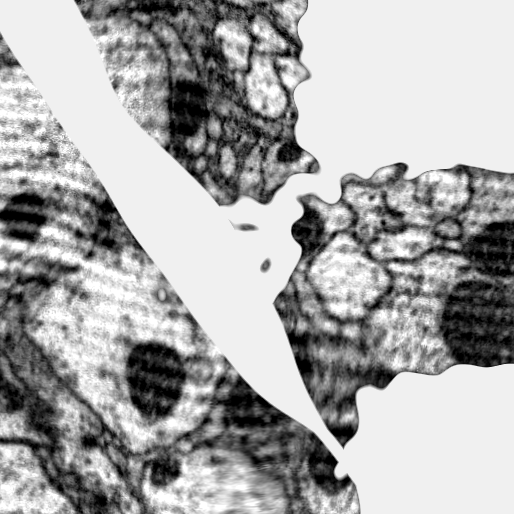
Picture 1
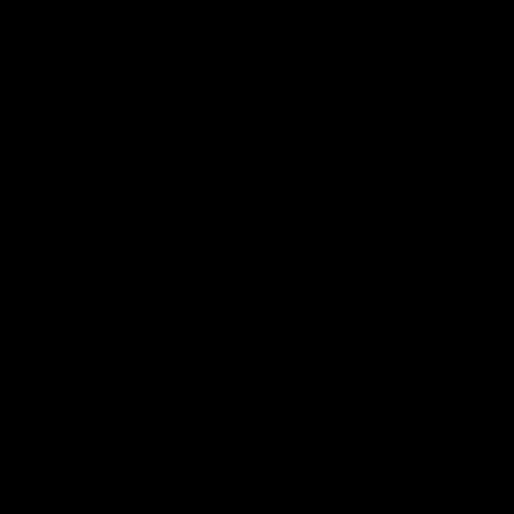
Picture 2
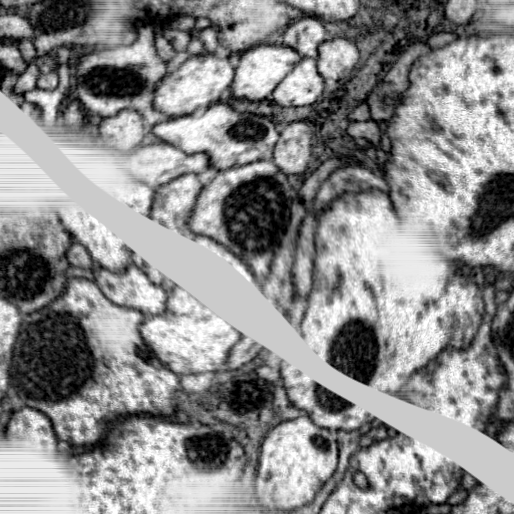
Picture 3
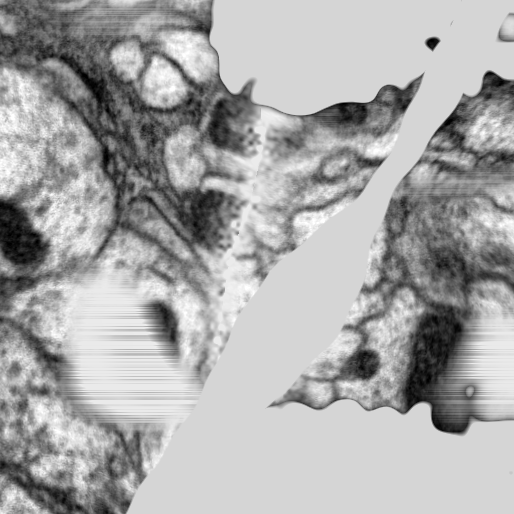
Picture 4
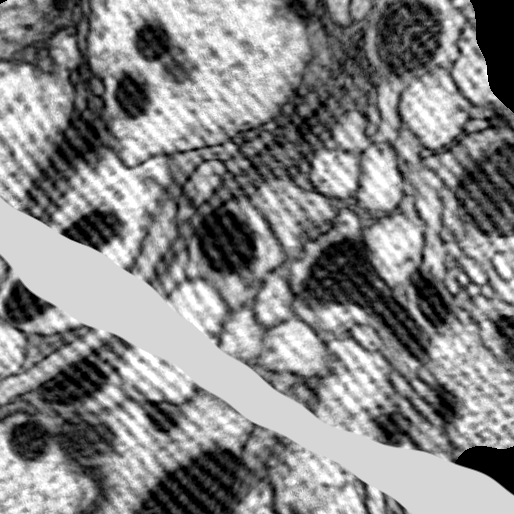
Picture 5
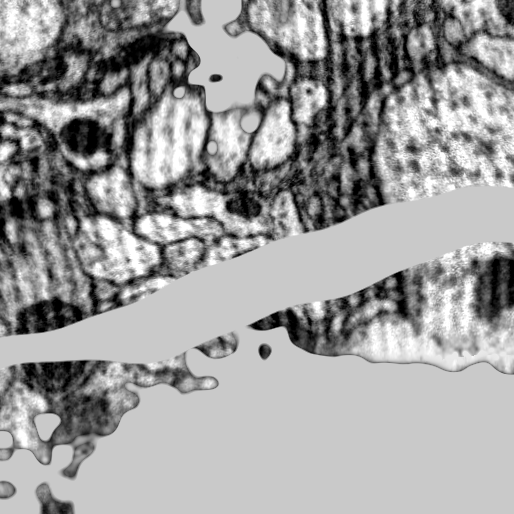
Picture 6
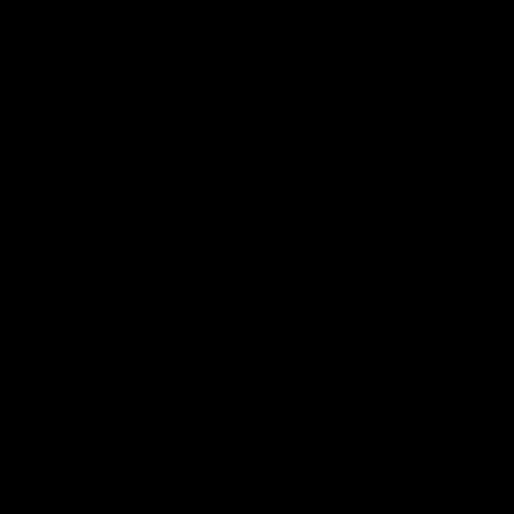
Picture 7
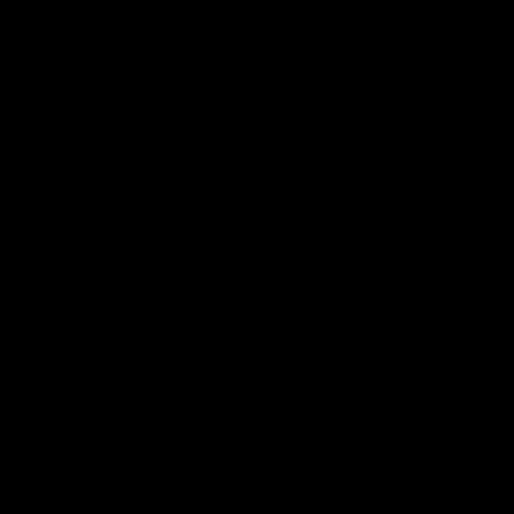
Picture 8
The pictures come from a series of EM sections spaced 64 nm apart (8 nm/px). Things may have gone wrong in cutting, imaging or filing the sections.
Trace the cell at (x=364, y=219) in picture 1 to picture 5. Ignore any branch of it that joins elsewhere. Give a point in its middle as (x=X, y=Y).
(x=273, y=298)

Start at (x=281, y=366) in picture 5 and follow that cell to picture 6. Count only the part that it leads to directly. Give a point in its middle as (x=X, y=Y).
(x=110, y=251)

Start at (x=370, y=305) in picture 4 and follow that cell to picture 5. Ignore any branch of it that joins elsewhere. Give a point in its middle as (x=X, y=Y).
(x=240, y=335)

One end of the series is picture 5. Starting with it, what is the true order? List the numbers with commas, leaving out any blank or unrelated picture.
5, 4, 3, 6, 1

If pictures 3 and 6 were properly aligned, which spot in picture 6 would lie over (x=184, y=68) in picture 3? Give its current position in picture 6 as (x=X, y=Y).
(x=163, y=112)

